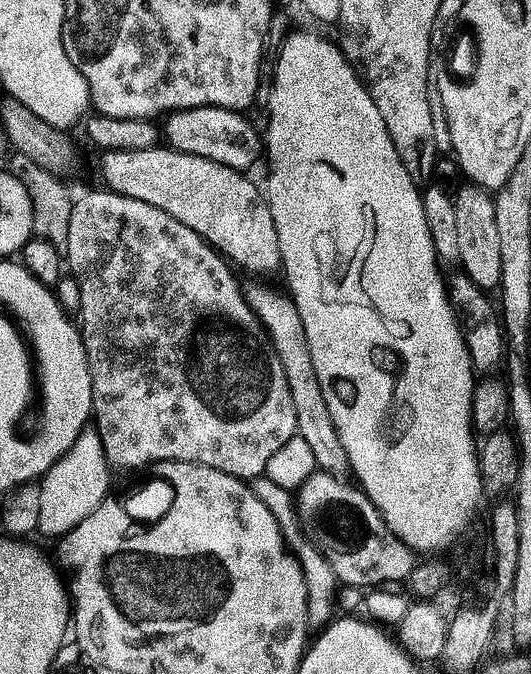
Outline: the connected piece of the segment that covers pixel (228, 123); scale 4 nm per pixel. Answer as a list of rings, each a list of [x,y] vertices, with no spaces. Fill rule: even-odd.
[[[195,108],[185,112],[173,112],[167,117],[162,136],[167,147],[182,154],[198,155],[238,172],[251,173],[251,168],[262,160],[262,136],[247,120],[247,115],[232,112],[228,108]]]

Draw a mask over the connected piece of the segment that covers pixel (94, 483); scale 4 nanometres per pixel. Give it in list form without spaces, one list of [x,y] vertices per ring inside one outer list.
[[[85,430],[74,442],[72,449],[48,471],[39,485],[42,498],[42,518],[39,535],[63,538],[74,531],[98,506],[109,499],[112,488],[113,469],[106,458],[99,431]]]

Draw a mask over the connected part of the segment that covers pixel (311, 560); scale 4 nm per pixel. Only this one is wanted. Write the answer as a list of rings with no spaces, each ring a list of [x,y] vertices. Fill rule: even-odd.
[[[267,476],[254,480],[250,487],[254,490],[255,496],[260,498],[262,502],[265,502],[267,509],[274,514],[275,520],[283,531],[284,539],[295,555],[300,557],[300,564],[303,566],[304,577],[307,580],[309,608],[316,612],[316,616],[309,619],[309,623],[317,628],[327,627],[334,618],[332,608],[334,610],[334,607],[337,605],[337,592],[340,588],[340,581],[337,579],[325,553],[319,551],[317,545],[305,535],[293,493],[276,486]]]

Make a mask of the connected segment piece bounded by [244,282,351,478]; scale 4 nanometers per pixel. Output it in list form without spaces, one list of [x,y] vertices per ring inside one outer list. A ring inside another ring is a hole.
[[[256,282],[253,288],[244,288],[244,297],[263,322],[276,353],[282,358],[282,370],[286,370],[286,382],[290,382],[290,398],[294,398],[294,412],[298,414],[296,431],[299,439],[306,442],[309,453],[317,460],[317,467],[337,477],[345,477],[350,471],[349,455],[340,441],[334,418],[330,418],[330,406],[326,406],[326,394],[322,394],[322,382],[318,382],[318,370],[314,370],[314,354],[310,354],[310,342],[306,342],[306,330],[298,314],[296,304],[287,295],[263,288]]]

